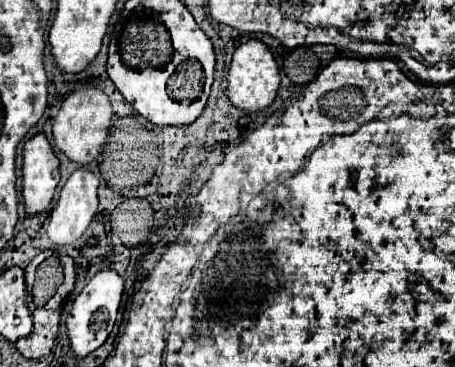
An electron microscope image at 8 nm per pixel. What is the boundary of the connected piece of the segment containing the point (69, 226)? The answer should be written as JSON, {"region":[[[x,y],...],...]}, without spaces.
{"region":[[[77,168],[69,176],[69,180],[65,182],[65,186],[59,192],[59,200],[51,212],[51,222],[47,228],[47,234],[55,246],[71,244],[87,230],[93,216],[97,214],[97,188],[99,188],[99,178],[93,172],[89,172],[87,168]]]}

